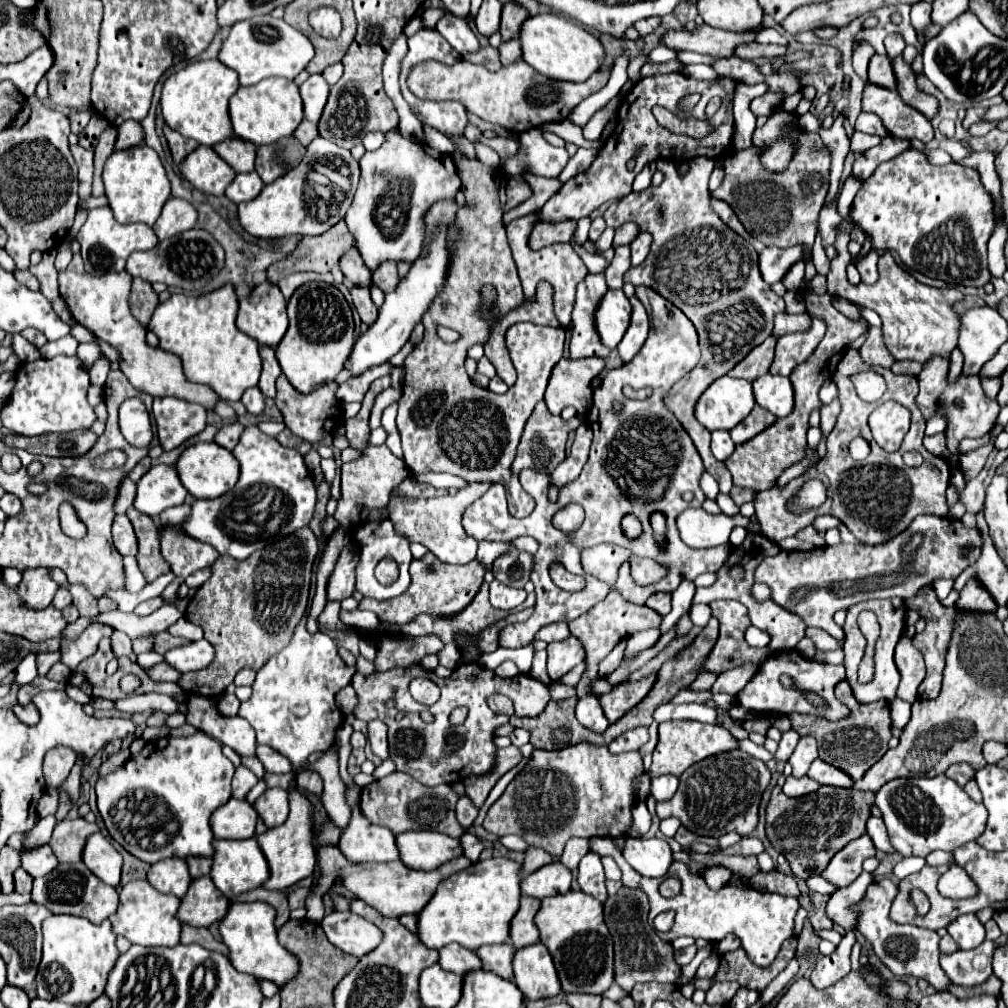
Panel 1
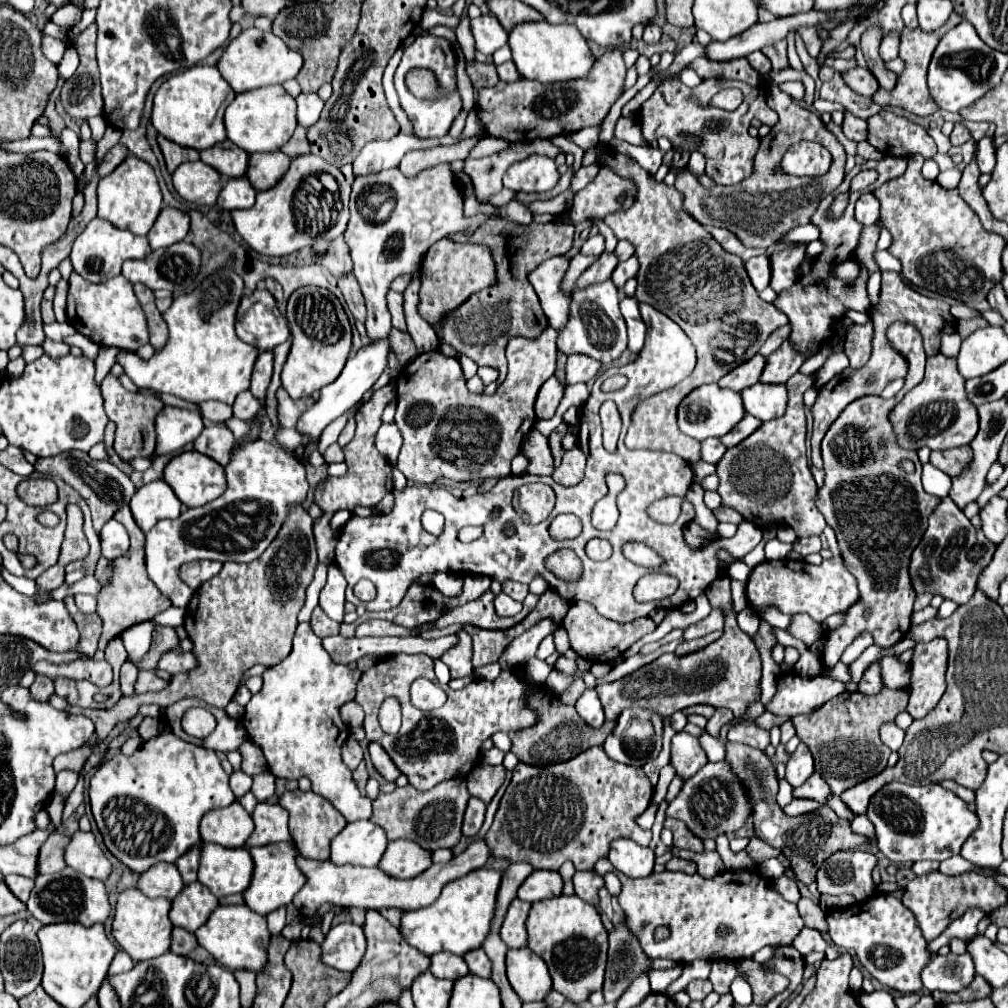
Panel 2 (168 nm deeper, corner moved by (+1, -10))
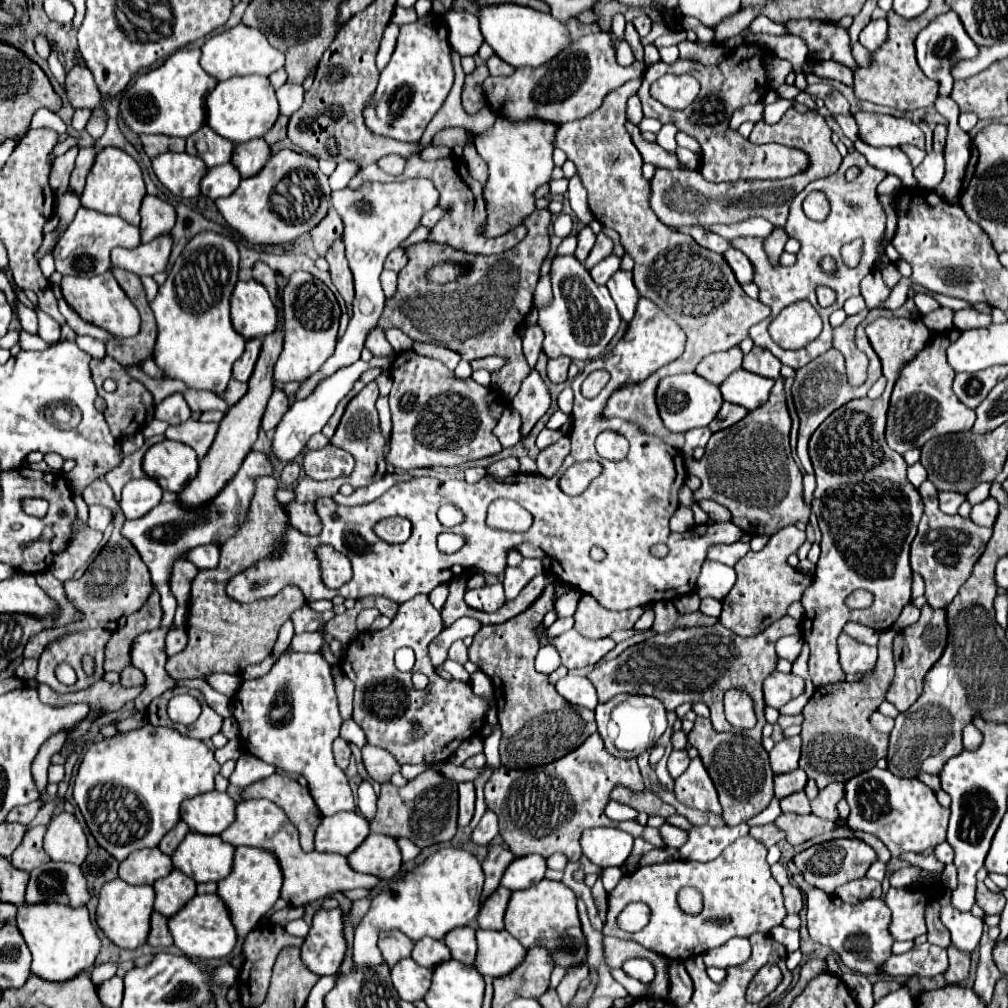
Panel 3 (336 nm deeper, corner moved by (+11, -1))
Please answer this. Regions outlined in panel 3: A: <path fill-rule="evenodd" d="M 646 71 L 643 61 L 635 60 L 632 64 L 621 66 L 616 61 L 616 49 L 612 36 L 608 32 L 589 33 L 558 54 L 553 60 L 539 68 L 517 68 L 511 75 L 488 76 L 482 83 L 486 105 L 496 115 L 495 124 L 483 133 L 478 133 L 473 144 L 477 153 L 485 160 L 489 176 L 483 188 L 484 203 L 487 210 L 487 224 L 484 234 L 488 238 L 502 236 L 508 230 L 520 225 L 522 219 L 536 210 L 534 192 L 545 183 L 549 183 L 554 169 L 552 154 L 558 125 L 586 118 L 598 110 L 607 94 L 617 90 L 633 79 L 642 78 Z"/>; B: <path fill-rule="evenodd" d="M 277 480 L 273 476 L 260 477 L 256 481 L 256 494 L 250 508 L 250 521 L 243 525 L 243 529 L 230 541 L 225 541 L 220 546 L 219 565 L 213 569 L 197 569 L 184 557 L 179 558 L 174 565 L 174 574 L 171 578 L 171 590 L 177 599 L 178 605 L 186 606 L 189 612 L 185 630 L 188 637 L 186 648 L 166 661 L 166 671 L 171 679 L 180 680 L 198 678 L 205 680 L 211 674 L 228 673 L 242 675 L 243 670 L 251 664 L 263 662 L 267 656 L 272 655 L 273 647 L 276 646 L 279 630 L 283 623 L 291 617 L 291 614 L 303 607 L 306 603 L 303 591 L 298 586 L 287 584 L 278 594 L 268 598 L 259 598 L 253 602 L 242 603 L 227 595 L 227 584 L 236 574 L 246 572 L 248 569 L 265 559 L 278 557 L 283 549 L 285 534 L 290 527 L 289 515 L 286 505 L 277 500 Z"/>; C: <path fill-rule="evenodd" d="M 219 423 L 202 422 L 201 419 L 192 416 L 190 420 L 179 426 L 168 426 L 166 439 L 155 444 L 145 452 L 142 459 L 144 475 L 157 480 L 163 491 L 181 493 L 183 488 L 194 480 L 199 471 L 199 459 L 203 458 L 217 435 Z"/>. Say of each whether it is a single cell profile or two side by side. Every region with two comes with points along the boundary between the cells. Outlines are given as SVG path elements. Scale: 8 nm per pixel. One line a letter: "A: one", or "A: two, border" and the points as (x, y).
A: two, border (496, 117), (499, 116), (509, 120), (538, 118), (554, 122), (557, 125)
B: two, border (198, 569), (190, 584), (187, 605)
C: two, border (166, 439), (186, 443), (192, 448), (198, 459)

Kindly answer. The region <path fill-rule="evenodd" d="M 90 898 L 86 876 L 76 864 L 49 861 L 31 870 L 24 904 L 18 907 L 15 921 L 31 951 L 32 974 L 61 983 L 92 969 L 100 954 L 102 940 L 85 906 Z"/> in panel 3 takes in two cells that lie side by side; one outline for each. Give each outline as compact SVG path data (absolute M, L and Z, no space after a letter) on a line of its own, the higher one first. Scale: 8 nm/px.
M49 861L31 870L24 903L58 903L76 908L87 905L90 898L88 882L80 866Z
M58 903L48 904L22 904L18 907L16 914L16 923L20 934L23 935L29 951L32 955L32 963L30 970L32 974L48 980L49 982L68 982L71 978L76 978L83 971L90 971L93 963L96 962L102 940L99 939L97 931L89 918L89 910L86 906L72 908L72 906L58 905Z

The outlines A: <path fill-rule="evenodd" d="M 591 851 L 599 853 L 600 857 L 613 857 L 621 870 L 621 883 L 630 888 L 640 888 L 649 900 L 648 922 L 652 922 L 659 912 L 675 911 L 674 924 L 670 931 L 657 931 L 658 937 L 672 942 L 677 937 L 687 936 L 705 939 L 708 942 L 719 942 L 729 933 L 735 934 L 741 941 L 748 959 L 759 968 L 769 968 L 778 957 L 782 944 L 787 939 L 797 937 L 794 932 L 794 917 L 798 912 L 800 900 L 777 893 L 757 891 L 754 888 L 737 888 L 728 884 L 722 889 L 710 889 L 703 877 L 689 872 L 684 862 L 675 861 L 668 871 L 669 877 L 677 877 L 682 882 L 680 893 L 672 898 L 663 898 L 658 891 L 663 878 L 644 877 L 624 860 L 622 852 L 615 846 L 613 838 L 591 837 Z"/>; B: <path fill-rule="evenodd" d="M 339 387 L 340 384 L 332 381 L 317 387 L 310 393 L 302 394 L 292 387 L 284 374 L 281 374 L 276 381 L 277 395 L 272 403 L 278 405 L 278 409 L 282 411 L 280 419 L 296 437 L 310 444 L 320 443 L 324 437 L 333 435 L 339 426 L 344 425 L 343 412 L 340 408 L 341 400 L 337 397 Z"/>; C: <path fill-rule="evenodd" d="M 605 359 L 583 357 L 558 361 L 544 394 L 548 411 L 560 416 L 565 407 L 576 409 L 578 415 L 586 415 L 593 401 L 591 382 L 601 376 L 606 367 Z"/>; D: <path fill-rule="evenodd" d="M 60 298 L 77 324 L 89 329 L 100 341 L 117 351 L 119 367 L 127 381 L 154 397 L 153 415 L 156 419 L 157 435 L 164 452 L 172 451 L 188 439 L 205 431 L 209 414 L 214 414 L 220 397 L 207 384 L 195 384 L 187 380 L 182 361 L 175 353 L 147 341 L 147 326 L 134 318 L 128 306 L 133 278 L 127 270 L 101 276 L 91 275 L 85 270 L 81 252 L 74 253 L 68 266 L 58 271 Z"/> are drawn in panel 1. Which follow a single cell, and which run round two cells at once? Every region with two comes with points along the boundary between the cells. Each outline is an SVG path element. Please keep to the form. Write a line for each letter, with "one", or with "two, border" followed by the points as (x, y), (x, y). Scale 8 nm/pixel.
A: one
B: one
C: one
D: two, border (154, 398), (157, 395), (173, 395), (200, 404), (209, 413)

